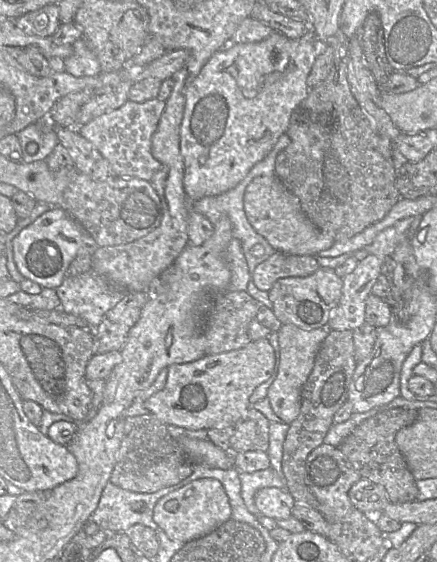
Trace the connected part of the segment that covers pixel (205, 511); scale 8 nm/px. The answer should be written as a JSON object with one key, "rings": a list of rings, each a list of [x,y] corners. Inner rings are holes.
{"rings":[[[213,478],[194,480],[162,497],[156,504],[153,519],[171,540],[189,542],[203,537],[231,519],[229,497],[222,483]]]}

